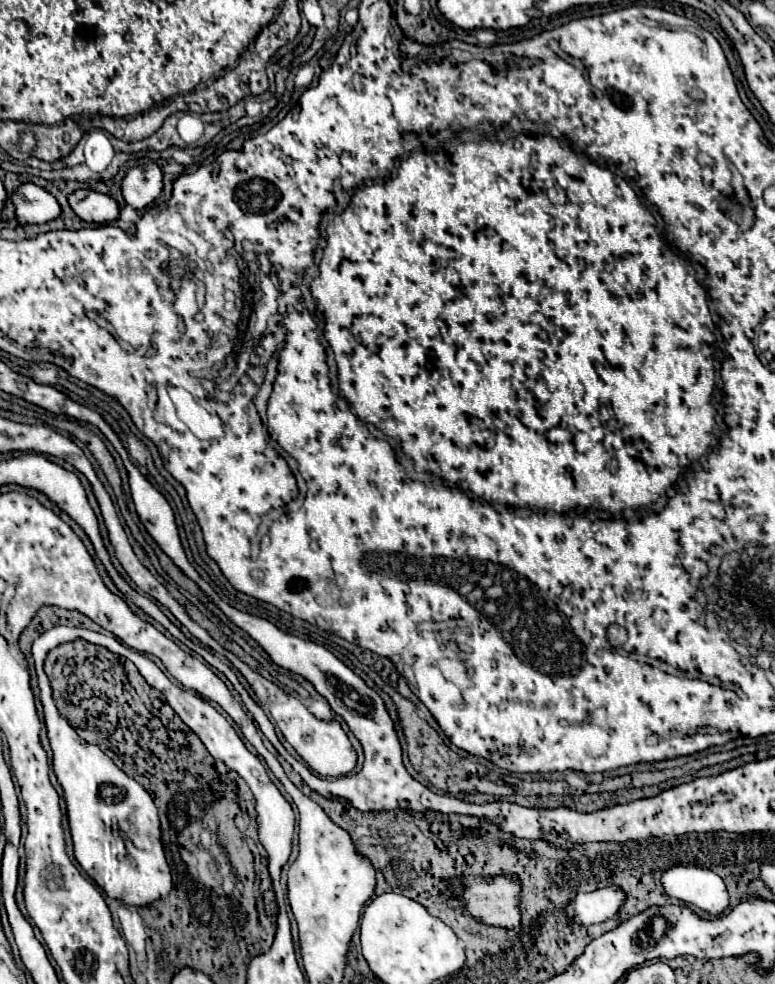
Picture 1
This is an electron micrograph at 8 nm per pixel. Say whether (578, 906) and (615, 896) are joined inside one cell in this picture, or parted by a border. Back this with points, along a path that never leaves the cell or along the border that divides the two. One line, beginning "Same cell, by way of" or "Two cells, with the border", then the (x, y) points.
Same cell, by way of (597, 906)

